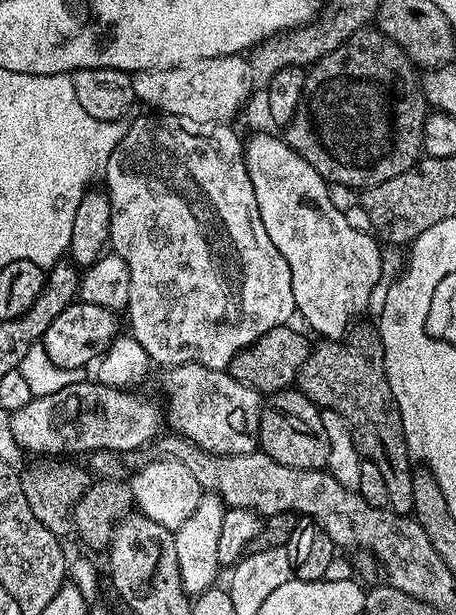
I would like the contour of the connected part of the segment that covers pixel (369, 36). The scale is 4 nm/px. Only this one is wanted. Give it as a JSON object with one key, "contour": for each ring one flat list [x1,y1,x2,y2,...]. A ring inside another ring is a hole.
{"contour":[[368,26,354,32,344,44,337,46,337,50,310,65,297,114,293,114,285,126,285,139,328,185,344,184,347,188,362,190,389,182,389,178,405,174,405,170,418,162,423,150,421,130,428,114,429,105,416,65,397,42,380,32,378,27]]}

